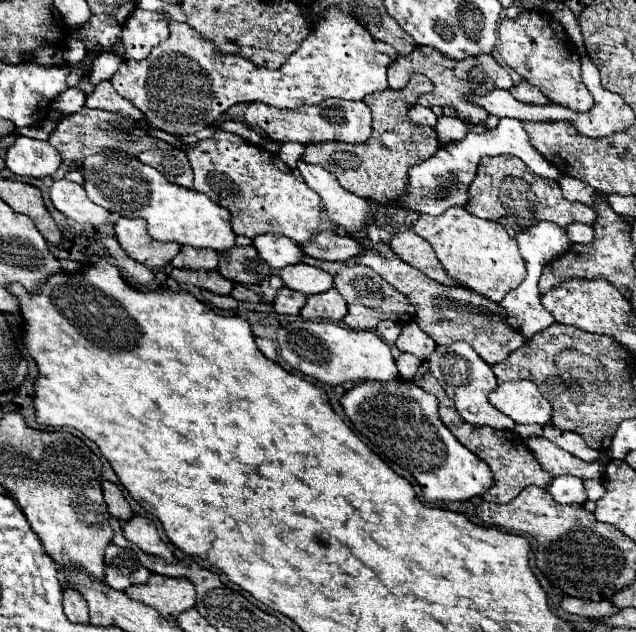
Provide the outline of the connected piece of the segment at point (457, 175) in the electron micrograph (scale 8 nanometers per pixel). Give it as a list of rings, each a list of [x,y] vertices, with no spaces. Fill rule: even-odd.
[[[500,118],[498,126],[492,128],[492,130],[486,130],[482,134],[466,134],[462,140],[458,142],[450,142],[450,144],[444,144],[438,148],[438,152],[424,160],[422,164],[416,164],[408,170],[408,194],[402,192],[396,202],[400,204],[378,204],[376,200],[370,200],[368,204],[372,204],[370,208],[370,214],[368,214],[368,224],[360,230],[360,232],[350,232],[350,236],[354,240],[364,240],[368,236],[368,228],[376,224],[376,218],[378,218],[378,212],[384,210],[386,216],[394,214],[394,206],[400,206],[400,208],[406,208],[410,212],[418,212],[418,214],[430,214],[430,216],[438,216],[442,212],[446,212],[446,208],[452,208],[452,206],[466,206],[468,204],[468,188],[474,180],[474,176],[477,174],[478,162],[482,156],[486,154],[510,154],[510,156],[516,156],[520,158],[534,174],[538,176],[544,176],[548,180],[558,180],[560,172],[556,166],[552,166],[536,148],[532,148],[530,140],[528,140],[528,134],[526,130],[522,128],[522,122],[520,120],[514,120],[514,118]]]

